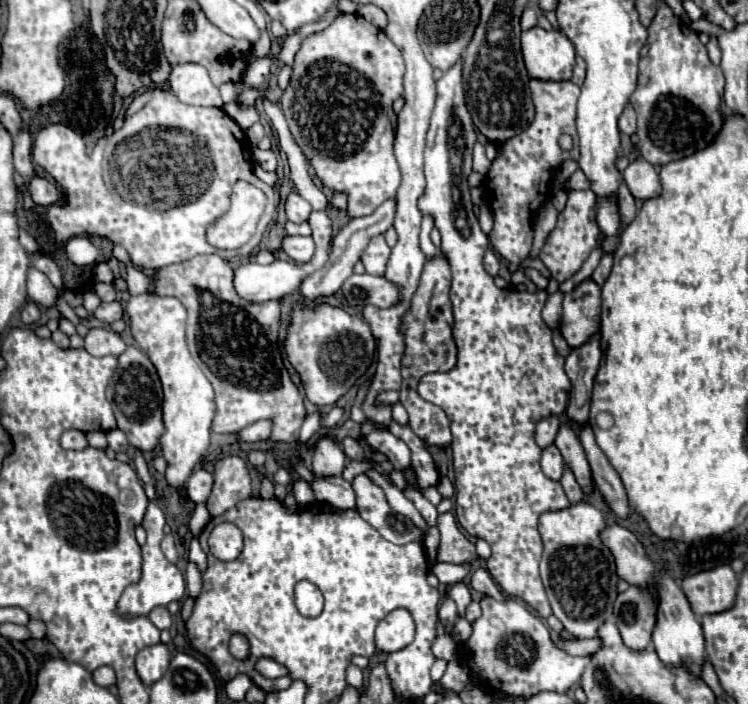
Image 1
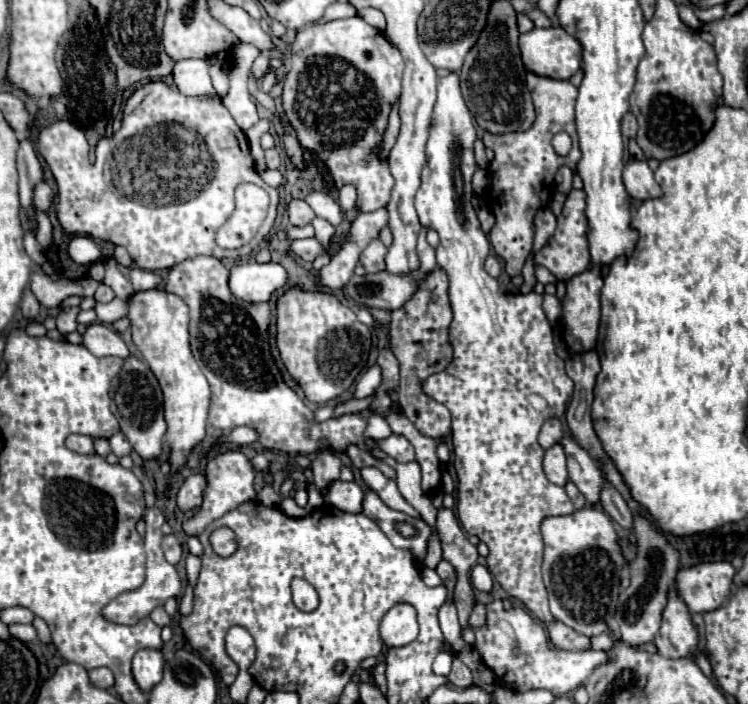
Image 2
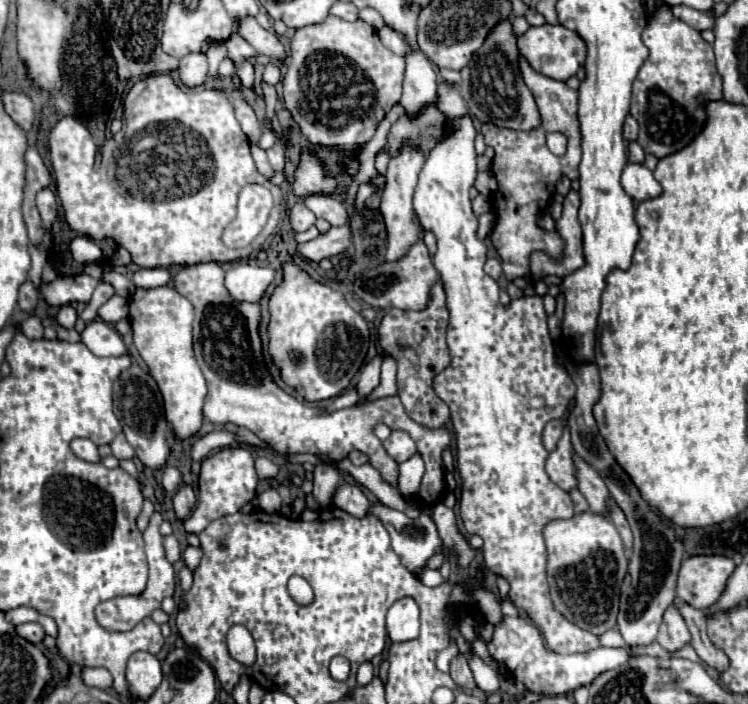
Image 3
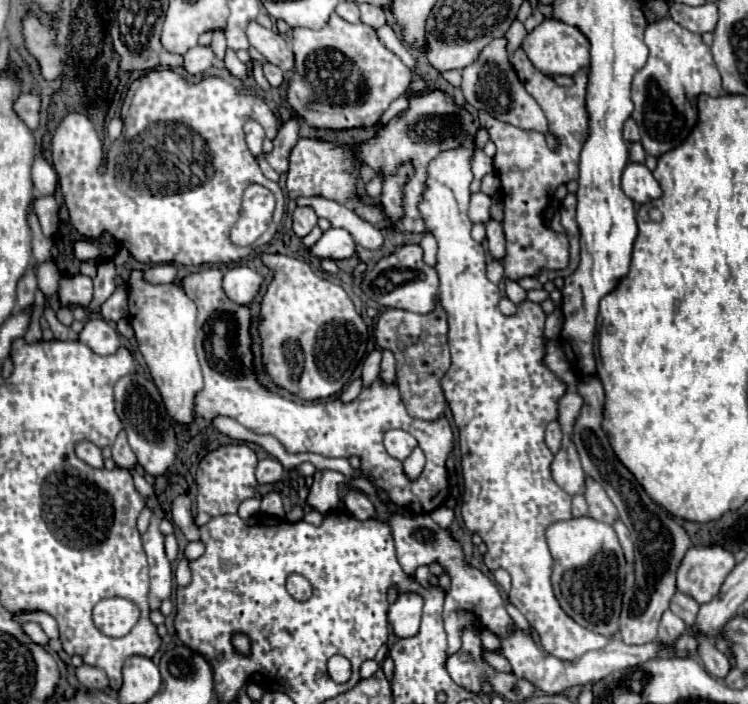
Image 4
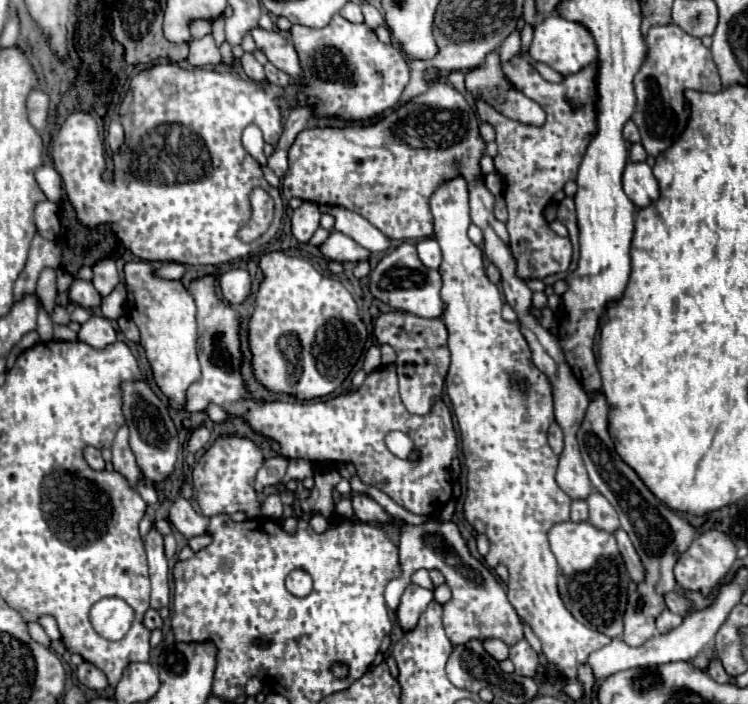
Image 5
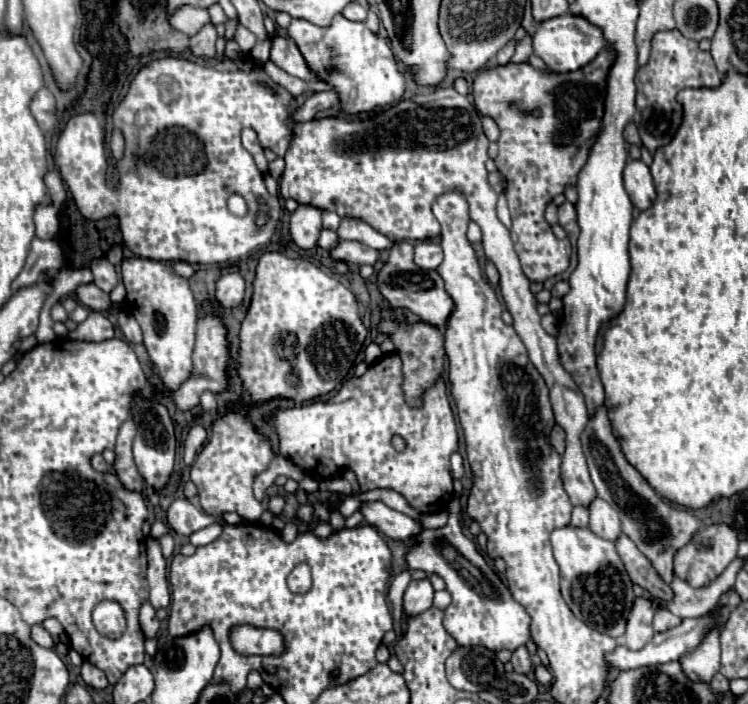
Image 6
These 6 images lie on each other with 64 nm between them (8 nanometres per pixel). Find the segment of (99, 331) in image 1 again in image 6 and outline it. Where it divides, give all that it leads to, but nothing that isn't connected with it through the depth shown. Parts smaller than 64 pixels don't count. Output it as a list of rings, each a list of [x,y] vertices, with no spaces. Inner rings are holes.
[[[92,310],[90,316],[68,334],[68,340],[88,340],[88,342],[102,342],[110,338],[114,338],[114,326],[102,312],[96,310]]]

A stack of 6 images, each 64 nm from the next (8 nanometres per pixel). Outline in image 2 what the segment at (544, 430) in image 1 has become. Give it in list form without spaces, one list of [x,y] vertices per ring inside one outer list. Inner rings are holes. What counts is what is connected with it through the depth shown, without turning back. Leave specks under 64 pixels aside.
[[[550,418],[550,420],[544,422],[538,440],[540,440],[540,446],[542,446],[544,450],[548,450],[548,448],[552,448],[556,442],[560,442],[562,436],[564,436],[562,422],[560,422],[558,418]]]

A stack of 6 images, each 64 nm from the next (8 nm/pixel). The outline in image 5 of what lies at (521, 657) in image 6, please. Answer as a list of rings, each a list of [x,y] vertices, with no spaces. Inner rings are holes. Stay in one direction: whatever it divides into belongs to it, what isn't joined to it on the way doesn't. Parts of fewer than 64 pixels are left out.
[[[520,640],[518,644],[510,646],[510,660],[516,668],[518,676],[536,676],[536,668],[540,666],[538,654],[532,650],[532,646],[526,640]]]

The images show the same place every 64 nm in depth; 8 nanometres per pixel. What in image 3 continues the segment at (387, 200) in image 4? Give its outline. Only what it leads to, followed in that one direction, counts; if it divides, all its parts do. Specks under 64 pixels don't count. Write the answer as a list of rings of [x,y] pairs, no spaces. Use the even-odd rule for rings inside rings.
[[[406,148],[400,156],[392,158],[388,164],[388,172],[386,172],[386,184],[382,188],[382,196],[380,196],[380,212],[384,216],[386,228],[388,228],[388,252],[386,252],[386,260],[398,260],[398,256],[406,254],[406,248],[410,248],[410,244],[414,244],[418,240],[418,226],[414,224],[414,208],[412,208],[412,194],[414,194],[414,186],[418,184],[418,174],[422,170],[424,164],[424,156],[418,150]]]

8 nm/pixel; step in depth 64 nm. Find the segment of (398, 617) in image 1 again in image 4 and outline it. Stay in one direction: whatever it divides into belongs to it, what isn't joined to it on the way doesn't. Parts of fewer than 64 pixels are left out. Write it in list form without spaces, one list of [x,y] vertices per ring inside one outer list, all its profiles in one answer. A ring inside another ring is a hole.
[[[416,592],[400,594],[398,600],[390,606],[388,620],[398,638],[414,636],[418,632],[422,608],[424,608],[424,598]]]

